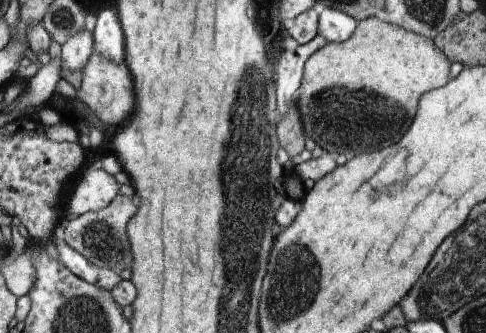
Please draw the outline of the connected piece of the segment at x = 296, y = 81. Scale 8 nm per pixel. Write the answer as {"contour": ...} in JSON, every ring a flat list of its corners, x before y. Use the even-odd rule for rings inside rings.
{"contour":[[318,35,312,42,299,45,294,52,284,52,277,63,279,82,279,113,287,115,293,106,293,96,301,89,307,60,329,42]]}

